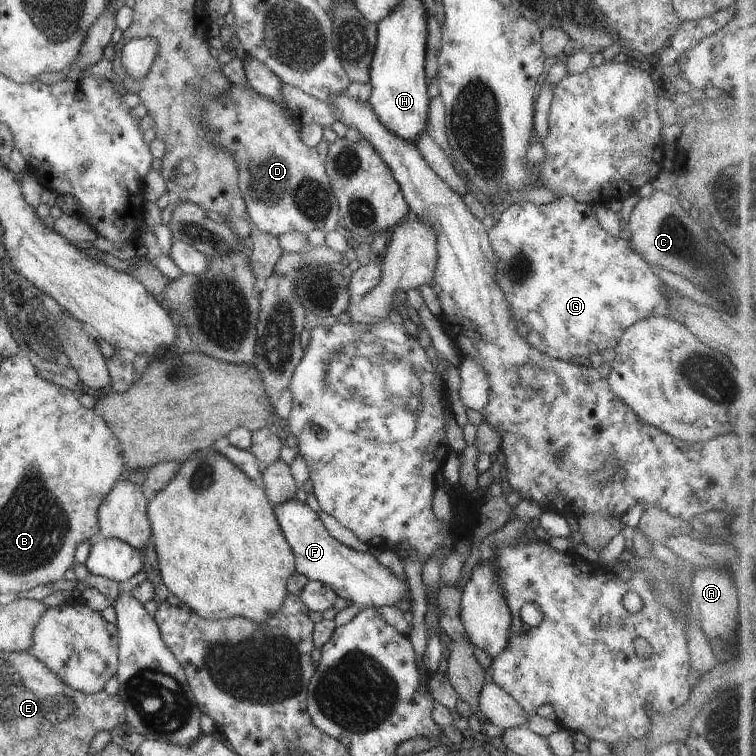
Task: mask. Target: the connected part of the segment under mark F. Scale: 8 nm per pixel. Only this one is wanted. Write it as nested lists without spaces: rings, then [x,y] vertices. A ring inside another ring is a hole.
[[[290,499],[272,510],[287,545],[294,557],[294,572],[308,581],[318,581],[326,585],[336,596],[351,600],[364,607],[394,605],[408,596],[406,582],[400,582],[391,572],[379,565],[371,551],[355,552],[331,538],[317,514],[305,504]]]

